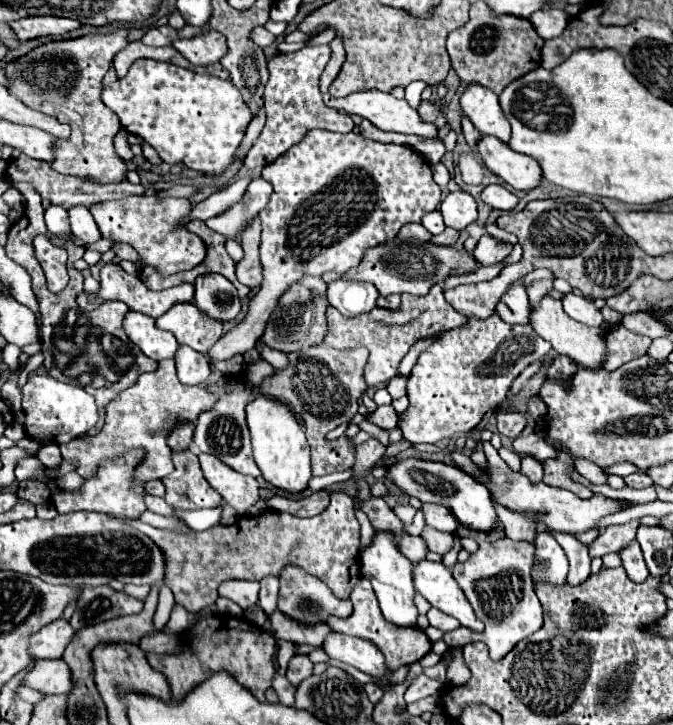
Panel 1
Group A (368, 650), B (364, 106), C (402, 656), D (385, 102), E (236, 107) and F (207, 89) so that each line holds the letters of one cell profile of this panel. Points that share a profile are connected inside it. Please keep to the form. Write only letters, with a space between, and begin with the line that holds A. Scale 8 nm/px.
A
B D
C
E F

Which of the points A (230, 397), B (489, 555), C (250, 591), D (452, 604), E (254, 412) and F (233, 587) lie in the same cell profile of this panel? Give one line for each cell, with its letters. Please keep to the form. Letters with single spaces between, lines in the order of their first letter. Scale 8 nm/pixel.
A
B
C F
D
E

